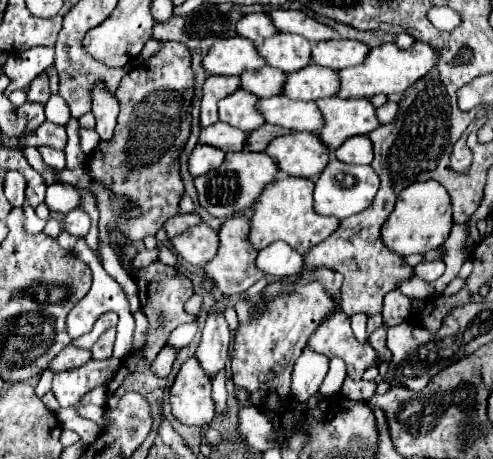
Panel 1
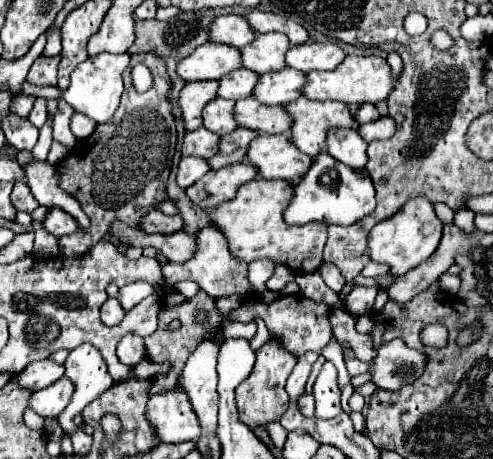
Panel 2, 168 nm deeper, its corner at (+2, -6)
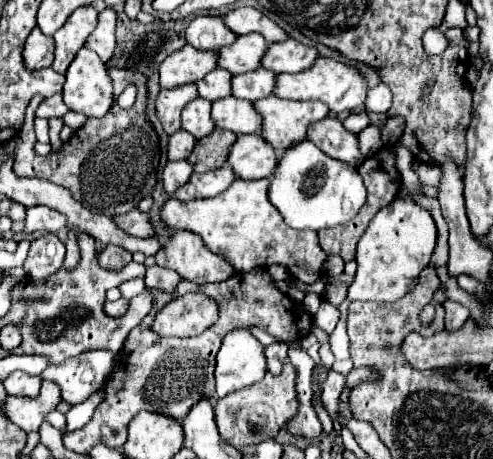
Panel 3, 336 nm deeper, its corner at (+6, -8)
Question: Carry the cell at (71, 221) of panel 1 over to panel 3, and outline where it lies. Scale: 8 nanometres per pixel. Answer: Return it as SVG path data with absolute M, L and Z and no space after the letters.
M26 208L24 232L60 232L66 228L66 216L52 208Z

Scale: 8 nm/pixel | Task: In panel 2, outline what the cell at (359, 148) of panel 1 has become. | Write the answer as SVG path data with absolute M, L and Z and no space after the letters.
M330 130L328 132L328 140L326 140L326 146L328 146L328 154L332 158L336 158L338 162L350 166L350 168L364 168L366 162L368 162L368 156L366 156L366 140L354 132L354 130Z

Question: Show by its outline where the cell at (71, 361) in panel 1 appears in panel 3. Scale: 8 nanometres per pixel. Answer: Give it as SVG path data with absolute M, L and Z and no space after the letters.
M12 372L4 380L4 388L8 396L38 396L42 378L40 376L28 376L26 372Z

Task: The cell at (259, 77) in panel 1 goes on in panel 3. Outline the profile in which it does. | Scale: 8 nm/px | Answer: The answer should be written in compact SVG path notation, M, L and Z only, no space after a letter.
M214 68L214 72L208 72L208 76L204 76L202 80L196 80L196 88L198 88L198 96L200 98L206 98L206 96L212 96L212 98L206 98L206 100L218 100L216 96L230 96L230 78L232 74L230 72L224 72L222 68Z

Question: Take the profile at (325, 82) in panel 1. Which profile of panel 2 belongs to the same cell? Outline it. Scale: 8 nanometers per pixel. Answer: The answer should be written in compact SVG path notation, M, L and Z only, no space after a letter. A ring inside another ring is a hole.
M294 68L262 74L256 88L254 98L264 104L286 104L294 102L294 98L302 96L302 86L306 86L306 74ZM262 98L282 98L282 100L262 100Z

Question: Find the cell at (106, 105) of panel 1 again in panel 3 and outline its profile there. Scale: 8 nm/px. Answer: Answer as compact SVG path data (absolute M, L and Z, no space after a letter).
M80 48L72 64L68 66L64 102L70 110L94 118L100 118L110 110L114 102L112 82L104 62L96 52Z

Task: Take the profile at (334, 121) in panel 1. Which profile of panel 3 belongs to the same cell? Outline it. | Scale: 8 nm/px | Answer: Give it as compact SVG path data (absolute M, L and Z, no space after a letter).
M276 96L256 100L254 110L262 116L262 138L280 154L306 138L310 122L328 116L328 108L320 102L294 102Z

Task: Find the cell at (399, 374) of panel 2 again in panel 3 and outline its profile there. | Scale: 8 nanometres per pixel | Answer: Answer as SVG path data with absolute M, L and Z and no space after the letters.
M352 368L352 370L348 372L348 376L346 376L346 388L354 388L354 386L358 386L360 382L368 380L370 376L372 376L372 372L370 372L368 368Z

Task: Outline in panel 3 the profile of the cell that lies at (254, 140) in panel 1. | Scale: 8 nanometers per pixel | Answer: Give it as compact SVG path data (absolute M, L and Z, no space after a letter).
M216 128L210 136L196 140L194 152L190 152L188 162L192 164L194 172L208 172L222 168L228 158L230 144L236 140L236 134L224 128Z

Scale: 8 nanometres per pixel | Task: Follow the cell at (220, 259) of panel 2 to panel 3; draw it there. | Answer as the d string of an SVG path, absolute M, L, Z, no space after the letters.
M176 230L154 258L158 266L172 268L184 280L192 280L196 284L222 282L234 274L234 268L230 268L222 256L210 252L202 244L202 238L186 230Z

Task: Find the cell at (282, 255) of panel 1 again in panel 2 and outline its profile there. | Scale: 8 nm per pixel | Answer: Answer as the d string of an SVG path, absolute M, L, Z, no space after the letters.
M256 260L256 262L250 262L248 268L250 268L250 272L248 272L250 284L252 284L258 292L264 292L264 284L266 284L266 280L274 274L276 262L270 262L270 260Z

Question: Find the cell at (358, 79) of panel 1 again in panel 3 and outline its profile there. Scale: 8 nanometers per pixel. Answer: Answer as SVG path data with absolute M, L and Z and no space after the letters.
M318 58L306 72L296 72L296 74L278 74L276 76L276 86L274 86L274 96L286 98L286 100L318 100L330 108L330 112L346 112L354 108L362 108L366 100L368 86L364 78L358 74L356 68L344 66L342 62L330 60L330 58Z

